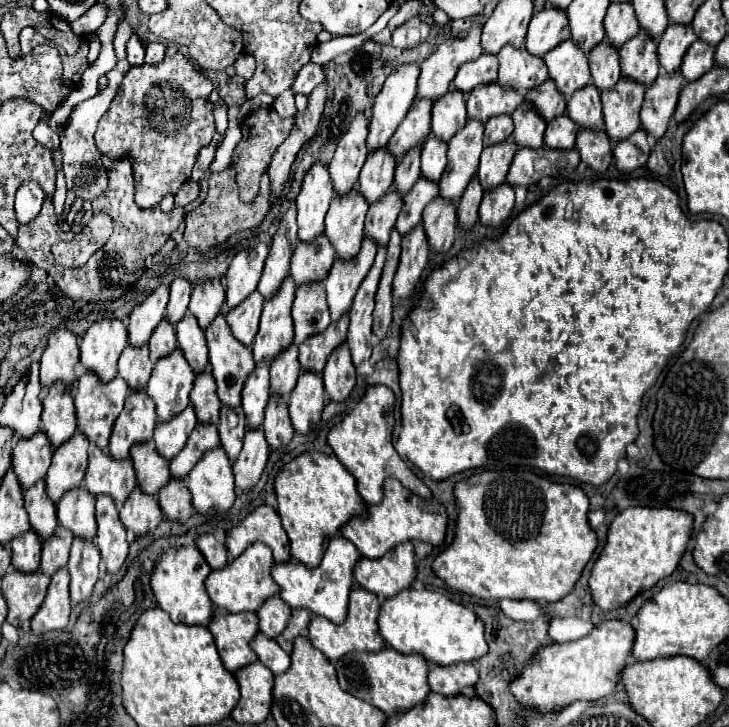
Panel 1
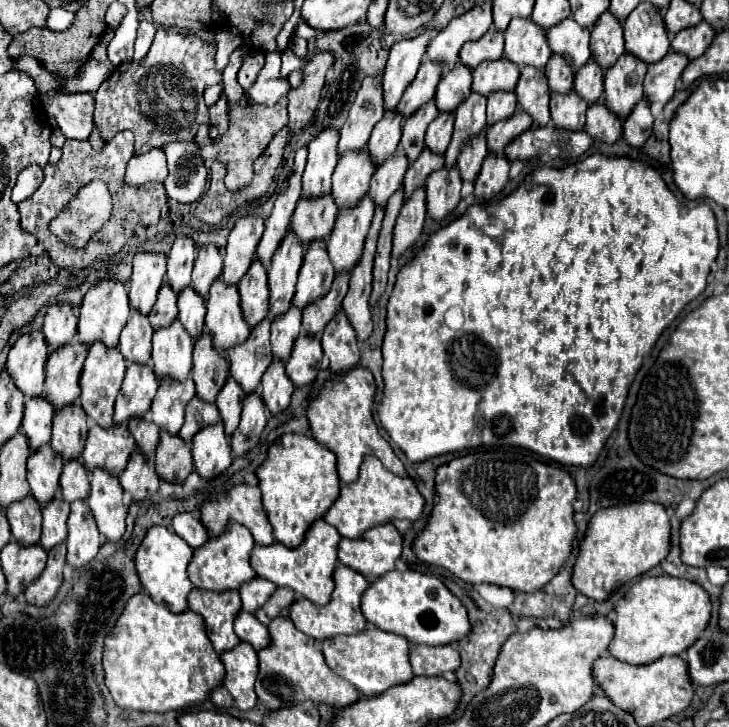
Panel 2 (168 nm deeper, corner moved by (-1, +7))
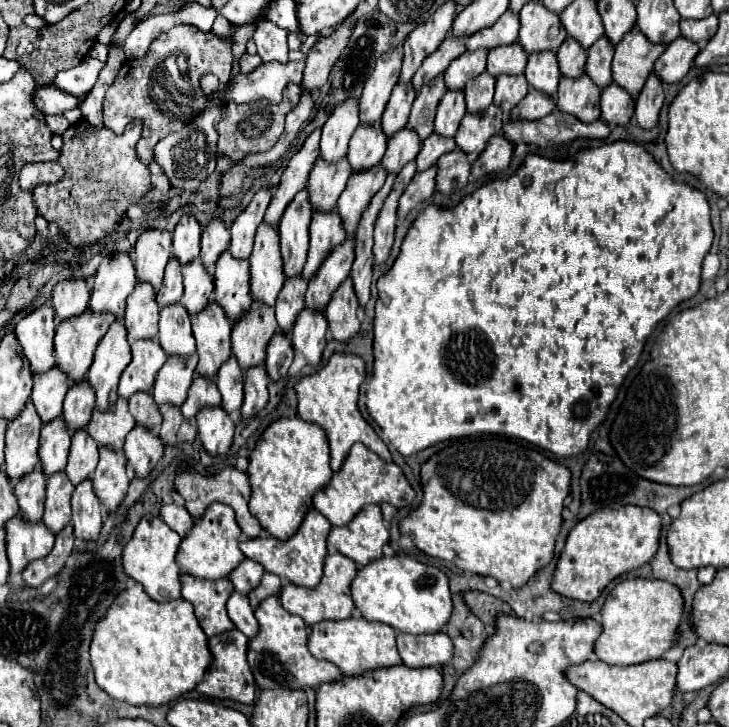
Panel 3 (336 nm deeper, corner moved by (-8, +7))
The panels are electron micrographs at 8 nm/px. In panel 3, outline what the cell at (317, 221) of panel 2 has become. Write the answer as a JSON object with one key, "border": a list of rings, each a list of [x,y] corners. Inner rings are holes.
{"border":[[[319,158],[307,182],[309,200],[313,208],[333,210],[349,176],[351,176],[351,166],[347,164],[347,158],[339,160],[339,164],[327,164],[323,158]]]}

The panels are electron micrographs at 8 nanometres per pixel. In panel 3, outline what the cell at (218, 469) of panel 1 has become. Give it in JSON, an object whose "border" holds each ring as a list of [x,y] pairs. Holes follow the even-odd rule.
{"border":[[[221,406],[199,410],[195,420],[199,428],[199,438],[211,456],[225,454],[231,448],[235,422],[227,412],[223,412]]]}

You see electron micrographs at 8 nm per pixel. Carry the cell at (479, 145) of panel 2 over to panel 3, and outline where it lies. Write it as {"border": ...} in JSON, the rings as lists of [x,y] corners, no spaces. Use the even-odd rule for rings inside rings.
{"border":[[[493,104],[483,112],[465,114],[459,124],[459,132],[455,134],[457,148],[467,154],[483,152],[489,138],[501,132],[501,122],[503,122],[503,116],[499,108],[495,108]]]}

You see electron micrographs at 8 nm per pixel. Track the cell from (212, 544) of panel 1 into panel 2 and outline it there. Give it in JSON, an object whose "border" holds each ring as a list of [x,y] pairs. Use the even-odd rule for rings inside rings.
{"border":[[[184,512],[184,514],[178,514],[174,516],[172,520],[172,526],[176,530],[176,534],[180,538],[184,538],[192,548],[200,548],[208,542],[208,530],[204,528],[204,524],[190,512]]]}

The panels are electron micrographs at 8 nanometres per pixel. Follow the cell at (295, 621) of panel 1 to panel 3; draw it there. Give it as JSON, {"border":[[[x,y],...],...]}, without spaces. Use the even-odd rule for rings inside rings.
{"border":[[[265,572],[265,578],[261,580],[261,584],[259,584],[255,590],[251,590],[251,594],[249,594],[251,606],[257,608],[257,606],[259,606],[259,600],[265,600],[267,596],[279,596],[281,586],[283,586],[283,584],[281,584],[279,576]]]}

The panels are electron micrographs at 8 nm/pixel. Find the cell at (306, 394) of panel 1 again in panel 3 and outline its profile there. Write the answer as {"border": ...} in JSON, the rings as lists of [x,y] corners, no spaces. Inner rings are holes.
{"border":[[[307,306],[303,314],[295,318],[295,328],[291,328],[289,332],[293,348],[299,350],[305,356],[307,364],[311,366],[317,366],[321,360],[323,348],[327,344],[325,332],[327,332],[327,320],[323,312],[309,310]]]}

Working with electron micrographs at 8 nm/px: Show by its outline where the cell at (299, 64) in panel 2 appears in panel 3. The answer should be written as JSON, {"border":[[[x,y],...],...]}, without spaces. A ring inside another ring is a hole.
{"border":[[[269,20],[259,22],[255,36],[253,36],[255,44],[257,44],[257,54],[261,56],[263,62],[275,60],[275,62],[287,62],[287,30],[275,26]]]}

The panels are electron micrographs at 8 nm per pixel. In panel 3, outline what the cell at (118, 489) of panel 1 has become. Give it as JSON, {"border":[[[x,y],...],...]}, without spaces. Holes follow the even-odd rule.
{"border":[[[121,396],[115,402],[115,408],[109,408],[107,412],[99,412],[97,408],[91,414],[91,420],[87,424],[87,432],[93,436],[97,444],[111,446],[113,450],[121,450],[125,436],[135,426],[135,418],[127,410],[127,400]]]}

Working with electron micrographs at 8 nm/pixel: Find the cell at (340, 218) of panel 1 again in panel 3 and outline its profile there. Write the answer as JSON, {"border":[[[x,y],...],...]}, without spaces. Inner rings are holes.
{"border":[[[357,128],[349,142],[347,160],[353,170],[367,170],[381,162],[387,150],[387,136],[383,128]]]}

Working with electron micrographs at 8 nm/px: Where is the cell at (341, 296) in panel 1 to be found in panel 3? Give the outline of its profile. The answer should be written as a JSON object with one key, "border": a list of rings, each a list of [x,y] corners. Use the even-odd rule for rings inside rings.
{"border":[[[377,164],[375,168],[371,168],[371,172],[353,172],[351,180],[347,180],[343,196],[339,196],[337,212],[343,218],[343,226],[349,238],[355,238],[359,218],[367,208],[369,200],[373,198],[373,194],[383,186],[385,176],[387,172],[383,172],[383,166]]]}

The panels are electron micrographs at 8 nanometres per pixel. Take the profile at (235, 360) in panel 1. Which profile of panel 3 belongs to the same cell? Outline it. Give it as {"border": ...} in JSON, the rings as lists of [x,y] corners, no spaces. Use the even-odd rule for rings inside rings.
{"border":[[[223,252],[223,256],[219,256],[219,264],[215,264],[215,302],[225,310],[227,318],[231,322],[239,320],[245,310],[249,310],[251,306],[251,292],[249,292],[249,260],[235,260],[235,256],[231,256],[231,252]]]}

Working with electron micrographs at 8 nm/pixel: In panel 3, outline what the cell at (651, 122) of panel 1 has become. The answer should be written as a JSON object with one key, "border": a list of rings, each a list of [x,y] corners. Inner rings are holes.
{"border":[[[683,36],[675,38],[667,50],[659,56],[659,60],[655,62],[655,74],[665,82],[679,82],[691,68],[695,56],[699,54],[699,46]]]}

